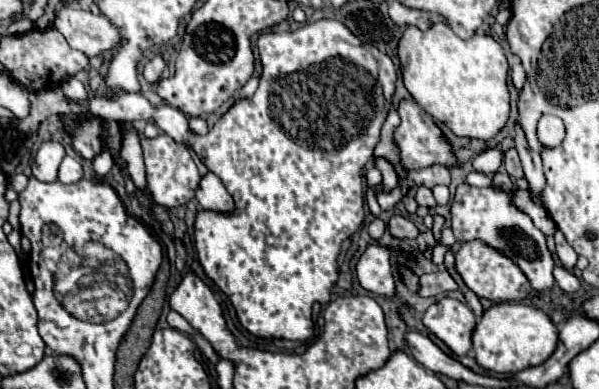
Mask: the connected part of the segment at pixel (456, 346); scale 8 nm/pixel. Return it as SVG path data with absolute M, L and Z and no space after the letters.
M445 296L427 308L423 314L423 324L457 356L469 354L473 350L471 338L473 328L477 326L477 318L467 304Z

